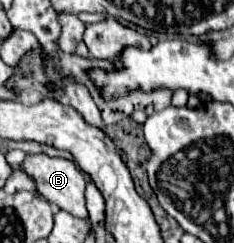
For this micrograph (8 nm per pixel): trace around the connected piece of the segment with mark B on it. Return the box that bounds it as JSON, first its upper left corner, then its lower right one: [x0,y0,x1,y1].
[22,154,88,220]

